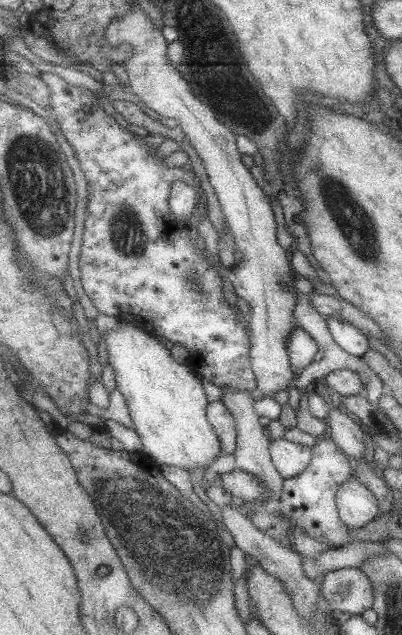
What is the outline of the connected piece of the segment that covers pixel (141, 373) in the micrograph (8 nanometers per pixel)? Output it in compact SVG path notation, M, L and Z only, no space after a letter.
M118 318L119 327L115 331L108 331L103 335L107 349L107 361L111 363L115 387L124 396L133 429L142 444L142 453L151 463L172 466L188 470L202 468L206 470L210 463L221 455L218 436L206 419L206 406L209 402L201 386L201 377L194 373L185 363L178 363L170 357L169 350L160 344L159 339L150 336L142 326L130 324Z

